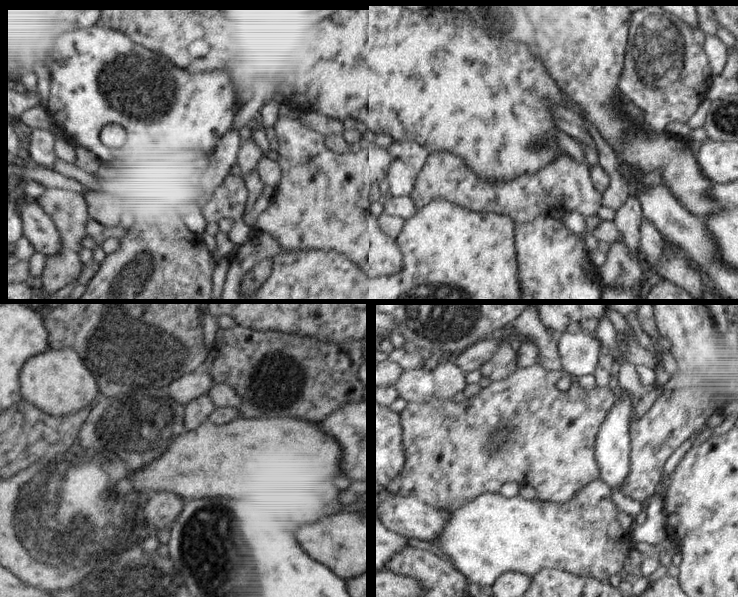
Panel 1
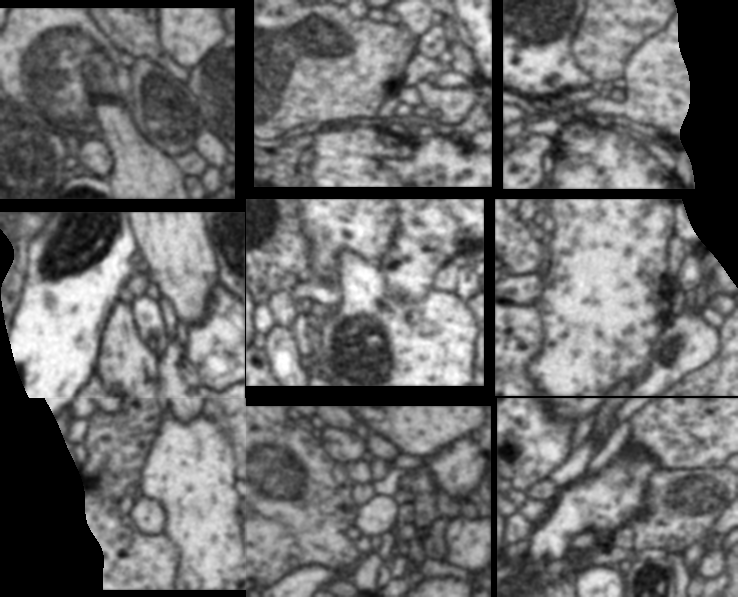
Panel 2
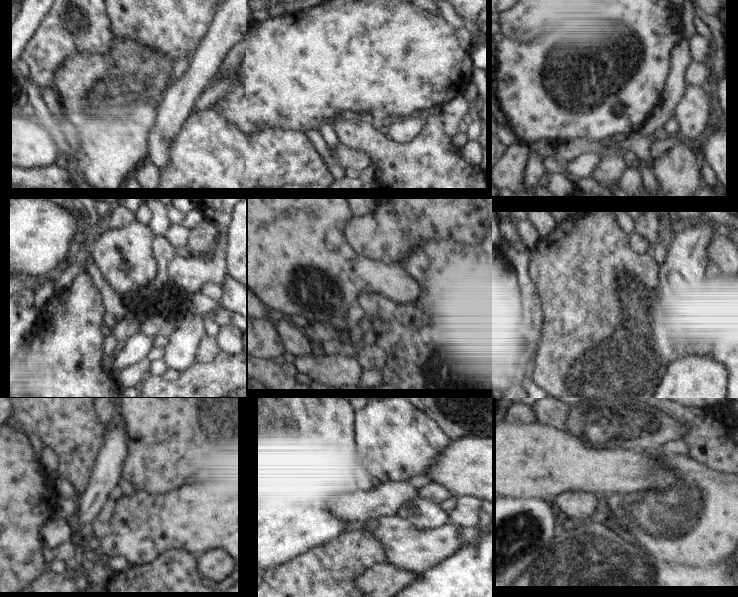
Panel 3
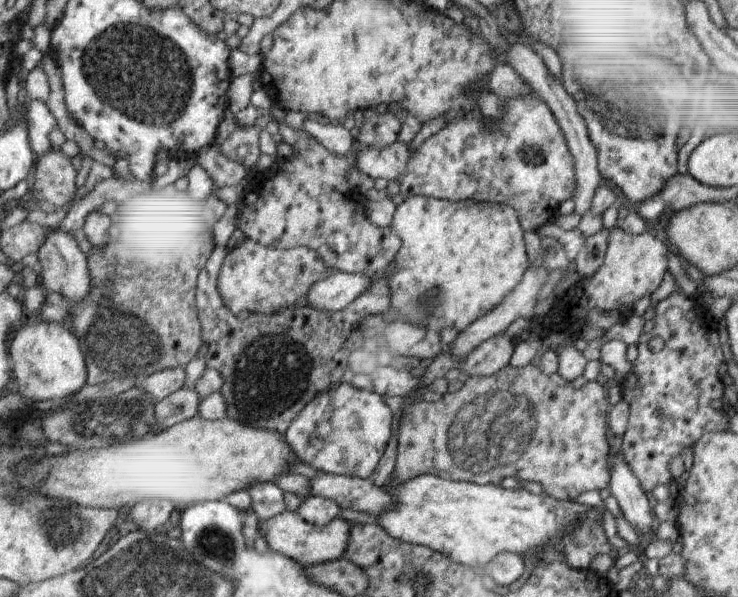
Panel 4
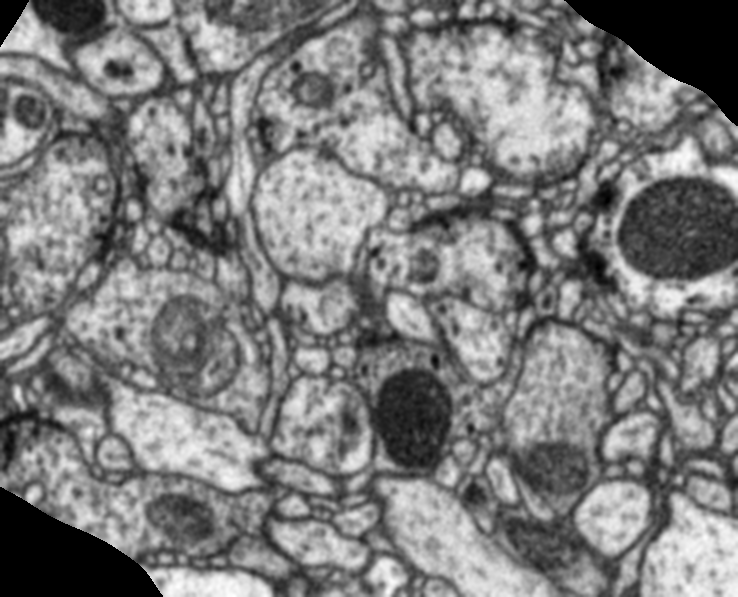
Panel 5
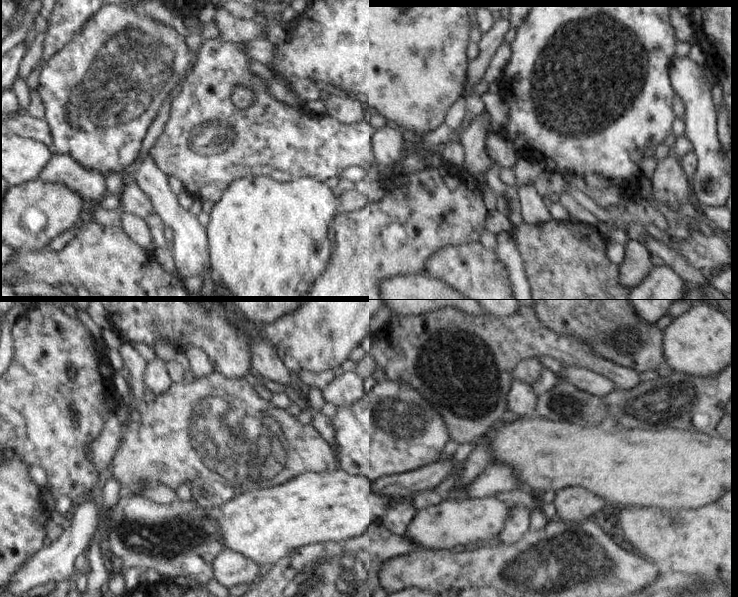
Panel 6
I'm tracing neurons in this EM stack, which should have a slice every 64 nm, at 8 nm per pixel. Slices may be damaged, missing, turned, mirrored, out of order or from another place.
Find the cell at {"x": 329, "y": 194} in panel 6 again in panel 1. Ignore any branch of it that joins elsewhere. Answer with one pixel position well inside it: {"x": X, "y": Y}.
{"x": 457, "y": 280}

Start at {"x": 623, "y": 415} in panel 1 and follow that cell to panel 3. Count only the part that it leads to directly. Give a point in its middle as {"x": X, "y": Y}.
{"x": 106, "y": 475}

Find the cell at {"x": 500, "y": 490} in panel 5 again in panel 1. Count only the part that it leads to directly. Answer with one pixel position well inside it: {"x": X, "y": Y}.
{"x": 193, "y": 387}

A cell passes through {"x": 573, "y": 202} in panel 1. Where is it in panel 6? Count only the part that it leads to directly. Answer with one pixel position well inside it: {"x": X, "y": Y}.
{"x": 209, "y": 142}

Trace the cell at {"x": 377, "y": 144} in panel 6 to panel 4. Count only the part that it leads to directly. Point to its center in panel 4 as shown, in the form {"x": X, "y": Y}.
{"x": 334, "y": 138}

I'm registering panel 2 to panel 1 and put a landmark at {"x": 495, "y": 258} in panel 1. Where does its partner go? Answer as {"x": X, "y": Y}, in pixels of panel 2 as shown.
{"x": 439, "y": 415}

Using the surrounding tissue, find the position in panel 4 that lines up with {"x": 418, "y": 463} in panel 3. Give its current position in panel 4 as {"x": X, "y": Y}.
{"x": 323, "y": 455}

